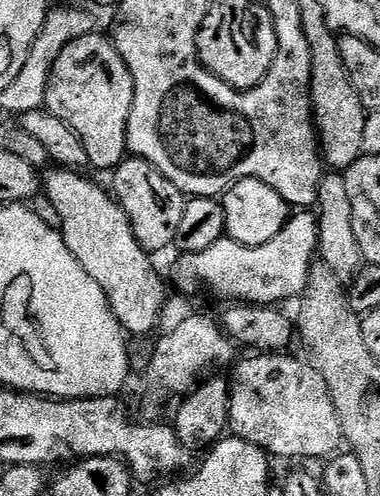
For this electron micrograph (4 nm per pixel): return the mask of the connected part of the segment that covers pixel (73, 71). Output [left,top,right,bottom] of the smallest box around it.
[46,33,134,167]

